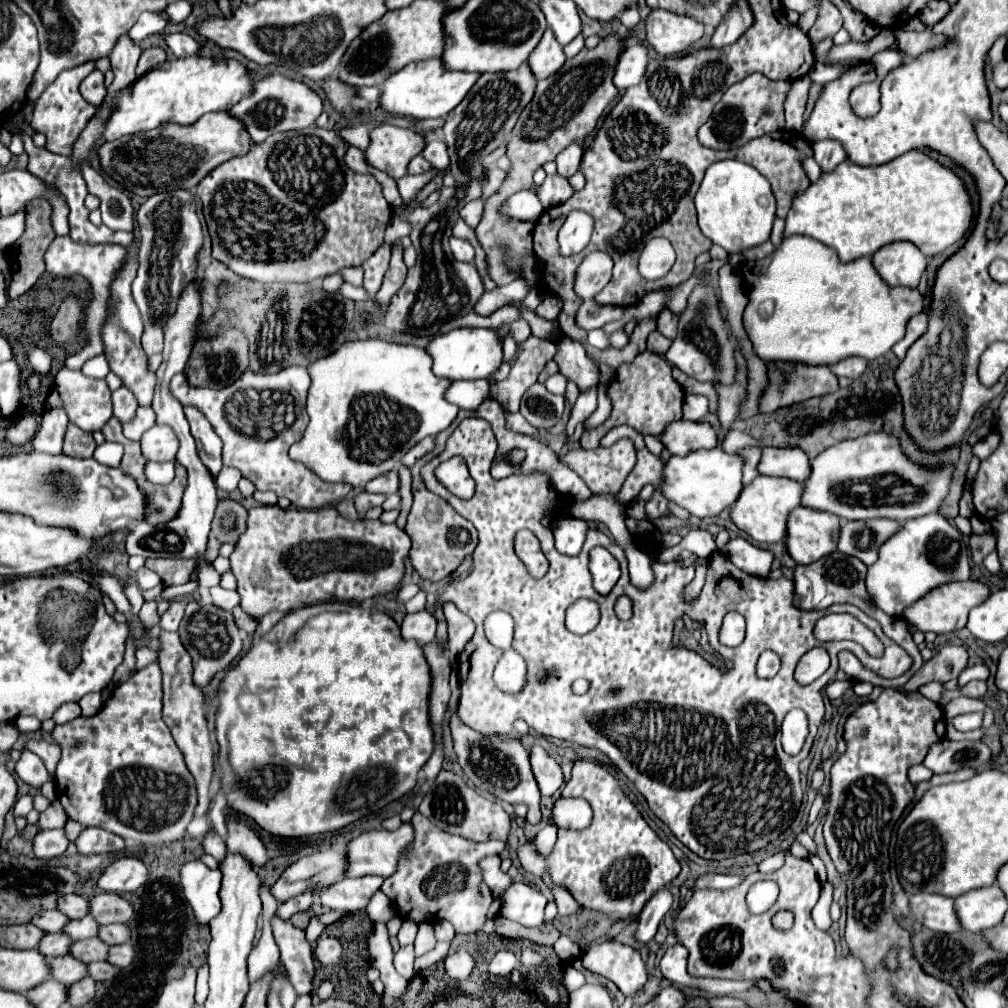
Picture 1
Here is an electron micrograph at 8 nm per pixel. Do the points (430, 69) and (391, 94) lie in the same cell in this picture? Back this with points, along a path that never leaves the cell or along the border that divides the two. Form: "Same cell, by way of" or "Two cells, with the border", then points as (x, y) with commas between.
Same cell, by way of (410, 84)

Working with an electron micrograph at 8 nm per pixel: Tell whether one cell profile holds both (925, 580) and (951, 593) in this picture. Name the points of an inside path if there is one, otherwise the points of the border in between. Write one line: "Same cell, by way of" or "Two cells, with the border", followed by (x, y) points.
Two cells, with the border (902, 618), (906, 608), (909, 608), (914, 602), (921, 600), (922, 596), (929, 594), (934, 588), (941, 587), (941, 585), (947, 583), (970, 579)

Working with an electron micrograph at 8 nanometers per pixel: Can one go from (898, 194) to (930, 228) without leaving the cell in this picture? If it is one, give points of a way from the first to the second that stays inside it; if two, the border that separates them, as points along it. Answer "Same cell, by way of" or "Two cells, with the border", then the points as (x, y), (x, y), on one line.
Same cell, by way of (919, 206)

